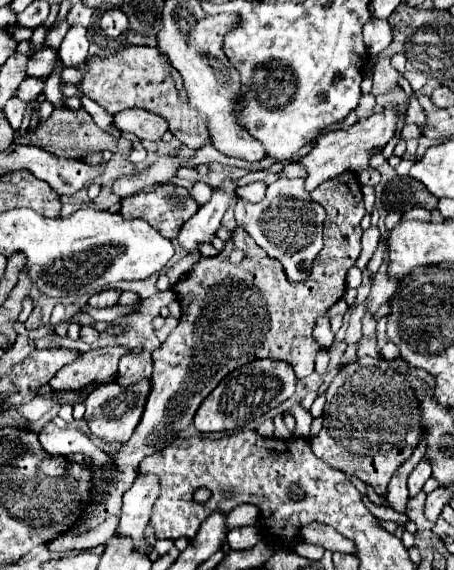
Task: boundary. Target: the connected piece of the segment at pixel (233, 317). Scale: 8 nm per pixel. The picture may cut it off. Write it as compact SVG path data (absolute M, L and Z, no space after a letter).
M345 172L339 178L319 184L311 196L327 210L327 218L323 230L325 246L317 254L311 266L311 278L305 284L289 282L281 262L269 258L243 228L235 228L233 238L225 242L221 254L215 258L201 258L187 280L179 282L175 290L183 312L179 326L169 334L161 348L153 352L153 390L133 436L115 454L109 454L115 472L113 468L95 466L85 454L65 456L71 464L79 462L93 472L91 500L69 532L47 542L51 552L95 548L117 532L121 496L137 478L139 462L177 438L193 420L199 404L231 370L257 358L271 358L291 364L297 378L305 378L313 372L315 354L323 350L311 334L315 318L323 316L345 294L347 270L361 252L363 230L359 222L365 216L365 206L361 186L353 172Z

